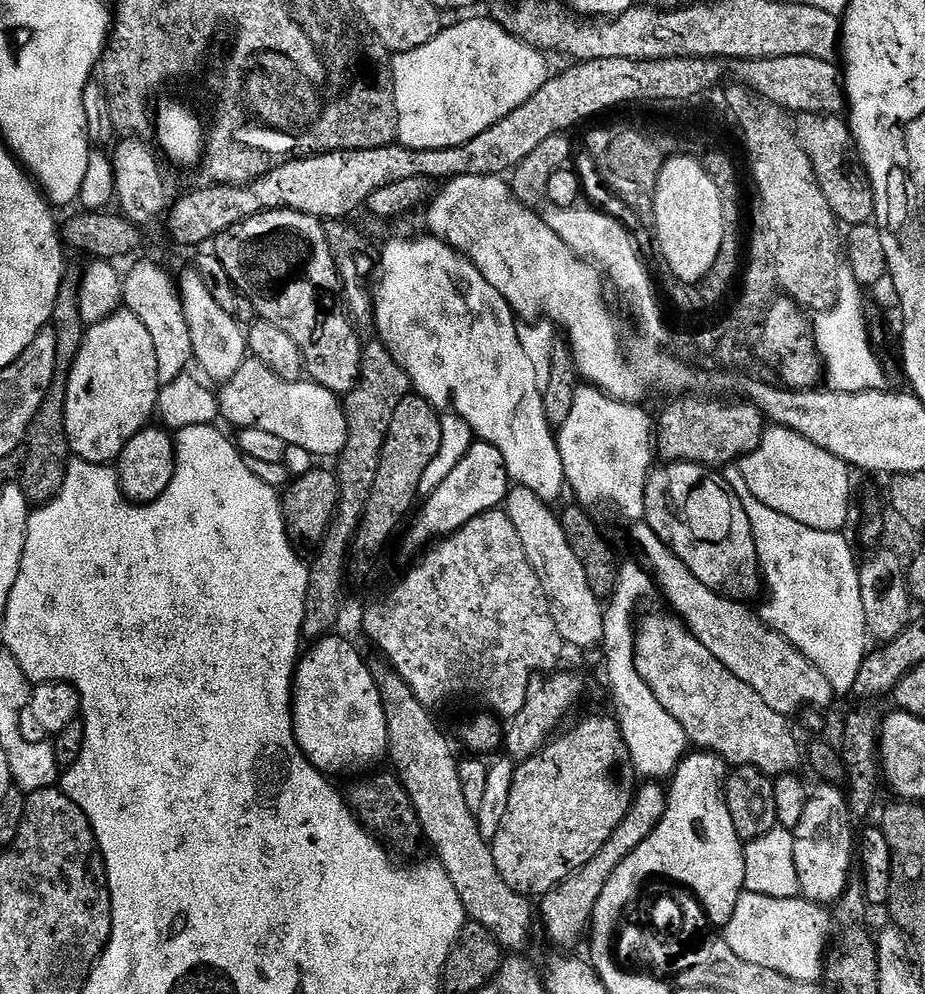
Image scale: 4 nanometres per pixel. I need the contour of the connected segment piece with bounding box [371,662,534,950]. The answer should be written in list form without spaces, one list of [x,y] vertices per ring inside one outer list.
[[[386,662],[371,665],[372,677],[382,698],[388,731],[388,756],[395,775],[412,798],[412,805],[420,818],[423,837],[436,847],[435,859],[450,874],[467,919],[486,926],[504,950],[524,950],[532,932],[534,908],[529,897],[506,886],[506,878],[498,874],[492,845],[482,834],[476,814],[466,806],[462,784],[459,782],[458,756],[452,753],[452,744],[444,732],[432,721],[433,713],[424,707],[414,690]]]

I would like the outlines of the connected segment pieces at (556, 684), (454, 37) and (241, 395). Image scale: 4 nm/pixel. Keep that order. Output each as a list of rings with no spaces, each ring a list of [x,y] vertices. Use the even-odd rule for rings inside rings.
[[[557,670],[530,682],[526,694],[526,706],[522,706],[522,710],[518,710],[518,714],[511,717],[509,724],[512,725],[509,728],[507,725],[506,728],[506,748],[508,744],[509,752],[507,755],[513,761],[523,762],[535,756],[552,739],[557,729],[565,723],[563,720],[571,714],[572,707],[583,698],[583,678],[576,672],[564,671]]]
[[[460,20],[457,24],[441,27],[439,34],[426,46],[409,52],[398,52],[392,59],[392,93],[398,130],[396,140],[404,148],[438,150],[453,148],[478,138],[482,130],[490,130],[494,122],[506,118],[510,110],[518,110],[522,102],[534,98],[550,79],[545,53],[531,48],[493,20]]]
[[[249,358],[234,378],[223,381],[221,388],[224,389],[218,392],[220,416],[228,419],[233,429],[267,430],[269,434],[278,434],[286,445],[302,446],[315,458],[339,457],[346,446],[348,422],[341,397],[321,384],[313,384],[304,378],[283,380],[261,360]]]

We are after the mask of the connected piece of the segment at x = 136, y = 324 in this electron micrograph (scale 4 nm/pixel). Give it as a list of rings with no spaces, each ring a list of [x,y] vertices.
[[[121,307],[118,311],[103,319],[98,324],[91,325],[84,333],[82,348],[79,350],[78,358],[72,367],[71,374],[68,376],[67,384],[67,404],[66,404],[66,424],[69,449],[81,460],[88,461],[91,464],[106,466],[108,462],[117,461],[122,450],[127,446],[130,438],[138,433],[144,427],[149,425],[149,420],[157,411],[158,396],[162,385],[158,378],[158,362],[155,353],[154,340],[146,326],[142,325],[141,319],[126,307]]]

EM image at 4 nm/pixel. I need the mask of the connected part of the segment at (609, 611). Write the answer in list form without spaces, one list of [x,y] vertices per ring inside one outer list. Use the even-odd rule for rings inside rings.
[[[637,564],[619,565],[620,576],[616,579],[616,589],[604,610],[602,653],[604,652],[604,668],[608,671],[608,684],[612,687],[612,700],[616,703],[614,719],[619,724],[622,738],[630,750],[636,775],[648,782],[660,782],[663,781],[663,776],[665,779],[675,772],[689,751],[690,741],[681,723],[654,698],[653,691],[638,674],[635,665],[637,629],[634,627],[632,615],[635,614],[636,607],[654,592],[654,581],[647,567]]]

